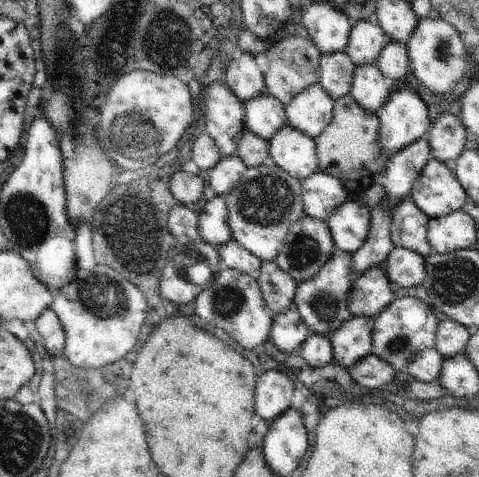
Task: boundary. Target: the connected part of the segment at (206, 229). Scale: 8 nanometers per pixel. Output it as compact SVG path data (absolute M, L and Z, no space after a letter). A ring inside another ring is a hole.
M215 196L213 200L207 202L198 216L201 240L214 248L221 248L228 244L233 239L228 217L225 196Z

